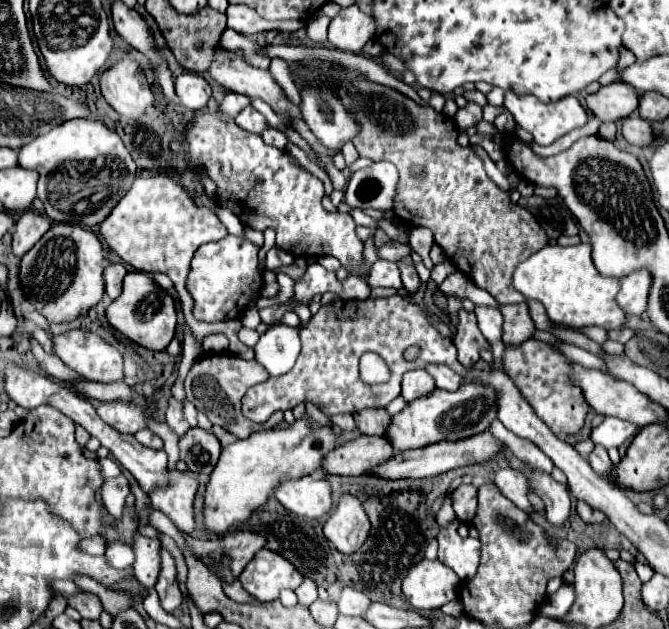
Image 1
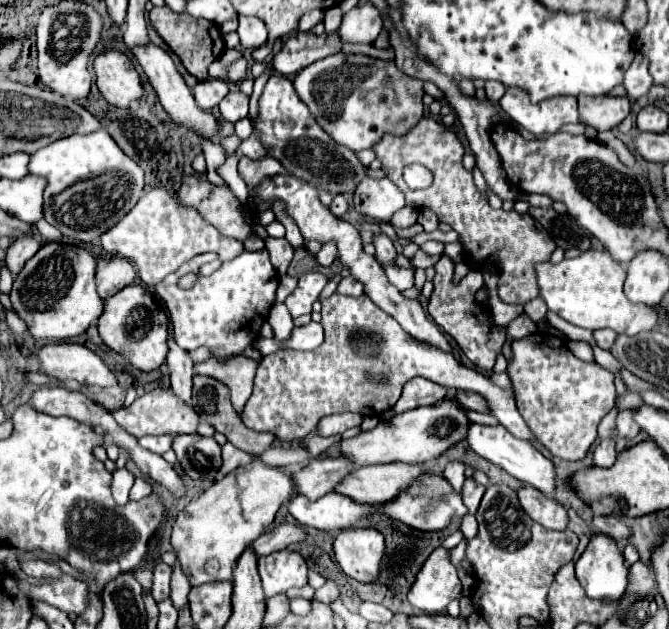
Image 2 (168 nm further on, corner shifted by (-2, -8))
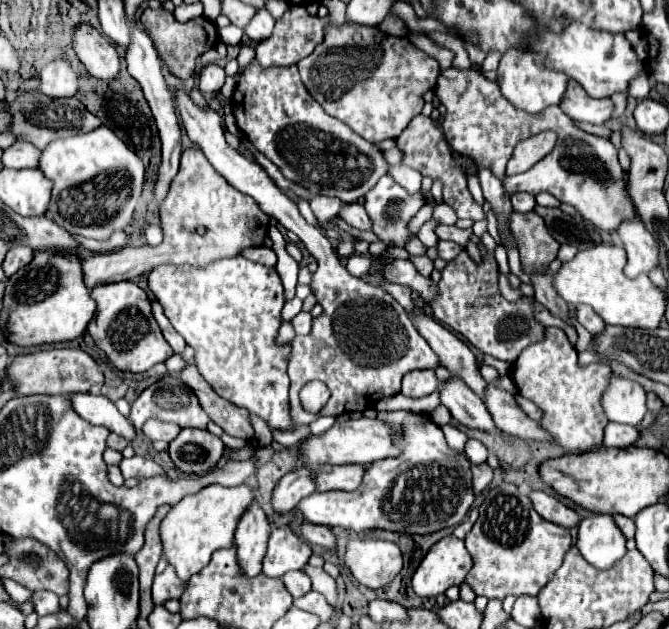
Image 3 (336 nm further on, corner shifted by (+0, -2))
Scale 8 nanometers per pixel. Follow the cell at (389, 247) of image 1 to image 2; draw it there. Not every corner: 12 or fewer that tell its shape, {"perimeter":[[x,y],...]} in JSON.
{"perimeter":[[425,252],[413,256],[417,268],[431,268],[443,254],[429,256]]}

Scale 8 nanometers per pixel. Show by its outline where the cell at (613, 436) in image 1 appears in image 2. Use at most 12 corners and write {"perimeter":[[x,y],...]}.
{"perimeter":[[631,408],[617,416],[617,442],[621,436],[635,438],[639,434]]}

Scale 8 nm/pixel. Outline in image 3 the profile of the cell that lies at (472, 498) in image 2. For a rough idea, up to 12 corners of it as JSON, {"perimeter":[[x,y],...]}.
{"perimeter":[[487,464],[471,466],[473,492],[479,496],[489,486],[493,470]]}

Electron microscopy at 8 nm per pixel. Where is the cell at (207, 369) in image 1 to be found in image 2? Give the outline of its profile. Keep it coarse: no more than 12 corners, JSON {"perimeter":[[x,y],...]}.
{"perimeter":[[193,376],[193,404],[233,446],[253,454],[275,442],[269,432],[243,426],[229,388]]}

